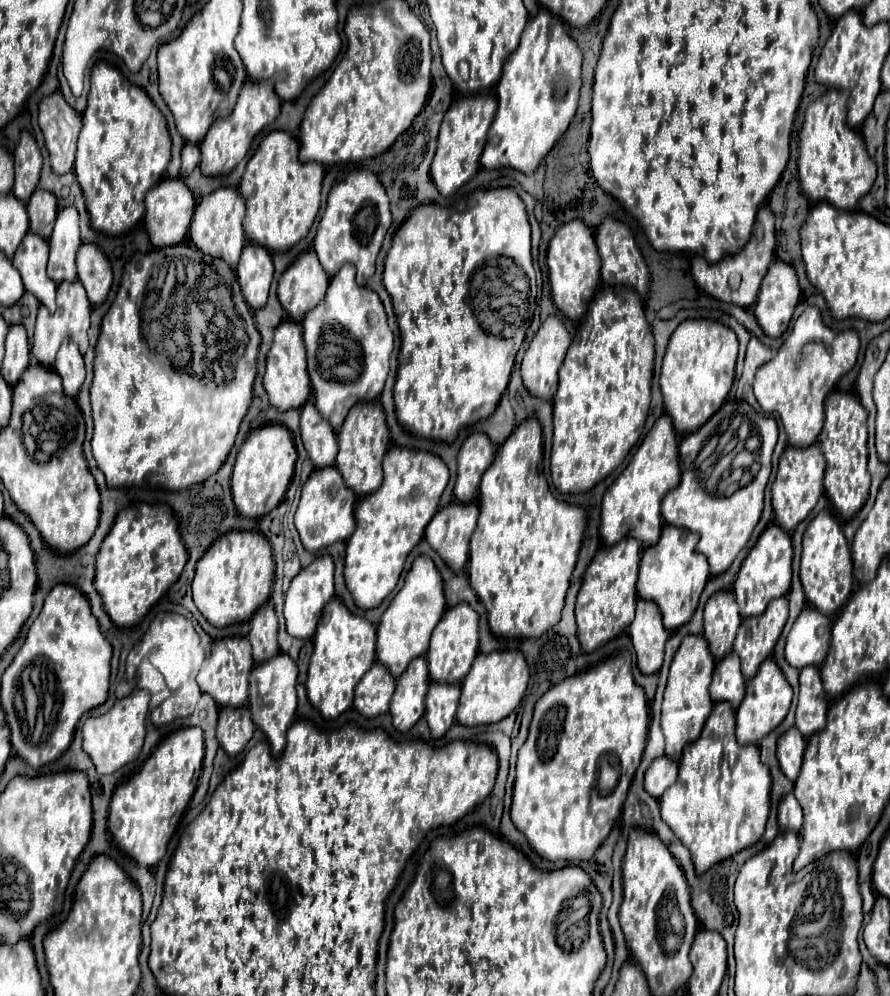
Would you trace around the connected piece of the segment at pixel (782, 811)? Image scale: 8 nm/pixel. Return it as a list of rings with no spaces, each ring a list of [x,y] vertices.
[[[793,794],[785,796],[779,804],[779,830],[781,832],[799,832],[801,826],[803,826],[803,812],[801,812],[801,806],[797,804],[797,798]]]

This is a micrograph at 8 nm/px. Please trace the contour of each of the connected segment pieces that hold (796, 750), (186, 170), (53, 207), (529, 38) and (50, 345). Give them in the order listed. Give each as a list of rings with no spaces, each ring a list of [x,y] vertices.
[[[791,728],[787,734],[783,734],[777,742],[777,758],[783,774],[795,782],[801,770],[803,762],[803,752],[805,752],[805,738],[797,728]]]
[[[185,144],[181,152],[181,178],[187,178],[195,170],[197,164],[199,164],[199,146]]]
[[[37,188],[27,204],[27,214],[31,222],[31,232],[49,240],[57,216],[57,198],[51,192]]]
[[[541,10],[533,20],[529,20],[521,42],[515,52],[509,54],[503,66],[503,76],[497,84],[497,114],[487,134],[487,144],[481,154],[481,166],[487,170],[513,168],[523,174],[533,174],[541,160],[549,154],[555,142],[569,128],[581,90],[581,50],[577,42],[567,34],[563,22],[547,10]]]
[[[79,282],[59,284],[57,286],[57,312],[49,314],[49,312],[45,312],[45,306],[39,308],[37,324],[35,324],[35,336],[33,336],[33,344],[31,344],[31,354],[39,360],[41,366],[51,368],[55,362],[55,354],[57,354],[57,350],[65,338],[71,338],[79,346],[81,354],[85,354],[89,348],[89,338],[87,338],[87,330],[91,324],[89,316],[91,316],[91,304],[87,300],[85,288],[81,288]]]

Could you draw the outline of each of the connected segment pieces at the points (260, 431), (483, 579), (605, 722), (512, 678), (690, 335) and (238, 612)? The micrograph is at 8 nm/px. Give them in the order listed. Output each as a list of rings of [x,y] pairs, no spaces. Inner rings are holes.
[[[271,424],[253,430],[237,454],[231,476],[231,490],[237,512],[245,518],[261,518],[277,508],[291,484],[295,462],[297,450],[291,440],[291,432],[285,426]]]
[[[527,418],[521,422],[507,442],[499,446],[497,460],[485,472],[479,488],[479,522],[477,530],[471,536],[471,552],[467,574],[471,588],[479,596],[479,600],[487,608],[489,628],[493,636],[501,638],[537,638],[543,636],[549,628],[553,628],[565,606],[565,594],[569,590],[571,574],[575,570],[581,538],[585,530],[585,510],[581,506],[571,506],[557,500],[547,480],[541,478],[541,462],[543,462],[543,448],[541,448],[541,426],[537,418]]]
[[[619,652],[617,656],[588,668],[585,672],[581,672],[581,676],[571,676],[569,680],[563,680],[561,684],[557,684],[553,690],[547,690],[539,702],[535,704],[535,714],[533,714],[533,722],[531,722],[531,730],[529,730],[529,738],[525,740],[525,744],[519,750],[519,768],[517,768],[517,778],[515,778],[515,788],[513,788],[513,806],[511,806],[511,820],[513,824],[525,834],[525,838],[529,840],[529,844],[535,848],[535,852],[551,862],[555,860],[591,860],[595,856],[595,852],[599,850],[599,846],[605,842],[605,838],[609,836],[611,828],[615,826],[615,818],[619,816],[621,808],[619,808],[619,800],[621,806],[625,802],[627,790],[631,786],[631,780],[635,776],[635,770],[641,764],[641,756],[647,744],[647,732],[649,732],[649,706],[647,706],[647,698],[641,686],[635,684],[633,674],[631,674],[631,654],[629,652]],[[603,754],[615,754],[615,772],[617,772],[617,782],[615,788],[609,788],[607,792],[599,788],[599,760]]]
[[[509,650],[509,652],[479,654],[467,678],[461,682],[457,722],[463,726],[481,726],[507,718],[515,710],[515,706],[523,700],[527,682],[529,682],[529,668],[521,652]]]
[[[685,320],[677,326],[677,330],[673,332],[673,336],[669,340],[665,358],[663,358],[659,384],[661,384],[661,392],[663,392],[665,410],[673,418],[673,426],[679,434],[695,432],[723,406],[723,402],[733,386],[735,360],[737,360],[737,334],[729,326],[715,322],[715,320]]]
[[[229,532],[213,542],[209,552],[197,562],[193,578],[193,602],[209,624],[225,628],[229,624],[247,622],[253,612],[271,596],[275,578],[275,560],[271,544],[261,532]]]

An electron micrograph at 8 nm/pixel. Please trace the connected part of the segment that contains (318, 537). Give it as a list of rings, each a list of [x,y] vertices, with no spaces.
[[[335,466],[315,470],[309,476],[309,480],[303,484],[299,508],[295,512],[295,526],[299,530],[305,550],[317,552],[329,544],[349,540],[349,536],[353,534],[353,528],[355,528],[353,506],[355,506],[355,494],[351,488],[345,486],[343,476],[337,472]]]

